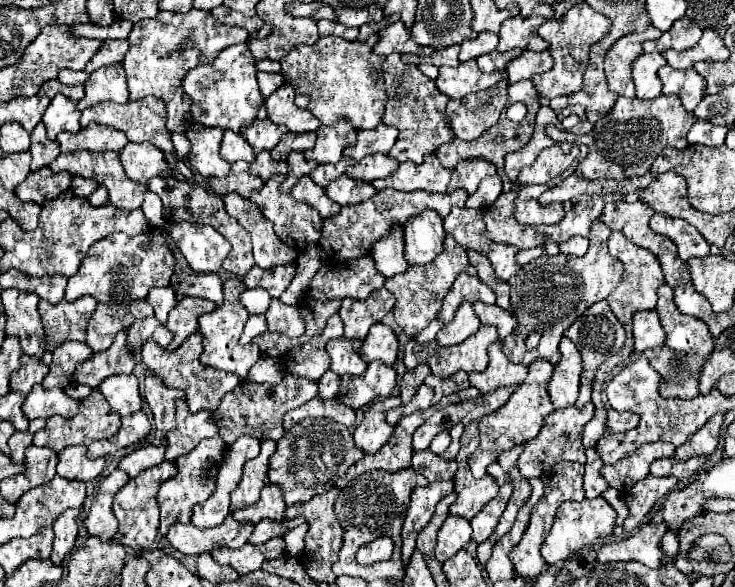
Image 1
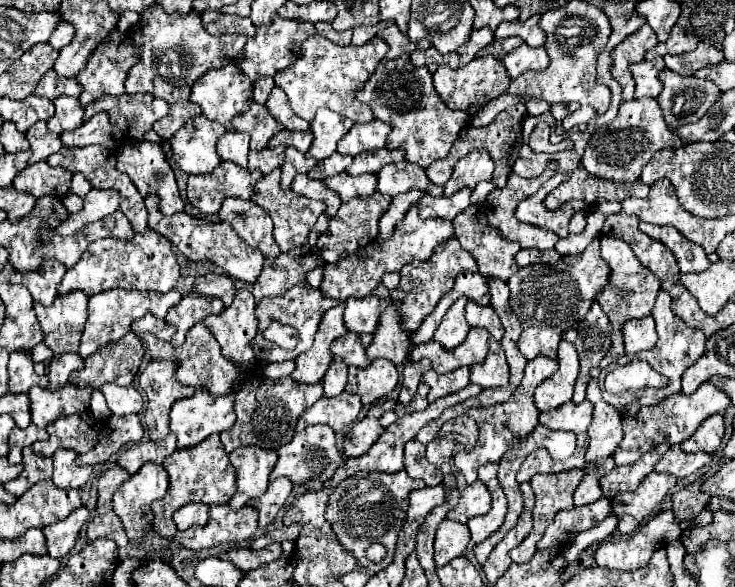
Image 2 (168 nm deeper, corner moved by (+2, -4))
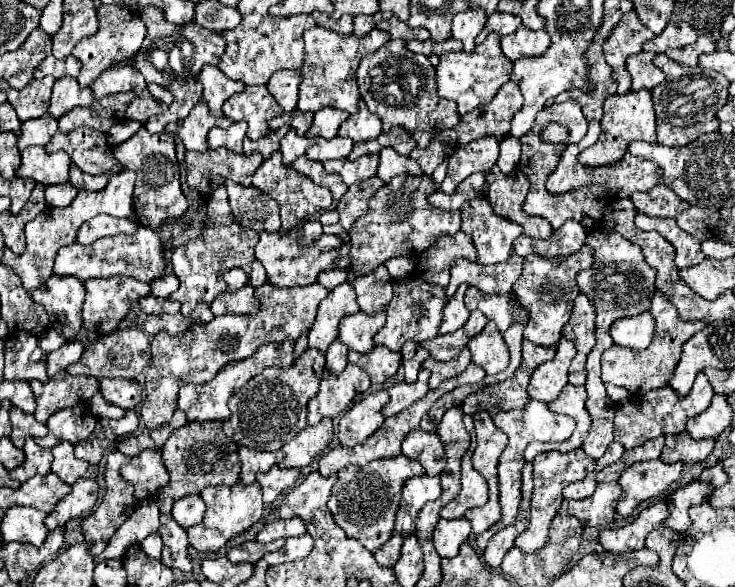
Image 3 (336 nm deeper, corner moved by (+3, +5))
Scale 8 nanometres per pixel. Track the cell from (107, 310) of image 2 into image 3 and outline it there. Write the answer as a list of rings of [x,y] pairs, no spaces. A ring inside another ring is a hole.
[[[115,275],[109,279],[93,279],[83,283],[87,293],[85,293],[85,303],[83,303],[83,325],[87,331],[97,333],[97,335],[107,335],[117,329],[117,323],[131,311],[133,301],[147,297],[149,295],[149,285],[141,283],[133,277],[125,275]]]

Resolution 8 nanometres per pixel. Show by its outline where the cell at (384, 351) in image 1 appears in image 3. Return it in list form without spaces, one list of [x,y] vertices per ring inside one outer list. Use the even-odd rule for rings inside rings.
[[[407,277],[393,283],[393,299],[387,305],[387,323],[375,335],[375,345],[385,345],[393,351],[401,351],[407,339],[415,343],[423,343],[439,335],[443,307],[445,307],[445,289],[437,289],[437,285],[429,285],[421,281],[421,277]]]

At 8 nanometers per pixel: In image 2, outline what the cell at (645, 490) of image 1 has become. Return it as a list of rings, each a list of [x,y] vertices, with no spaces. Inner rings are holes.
[[[650,472],[634,492],[616,494],[612,498],[612,508],[620,518],[618,530],[622,534],[632,534],[638,530],[674,486],[676,478],[672,474]]]

